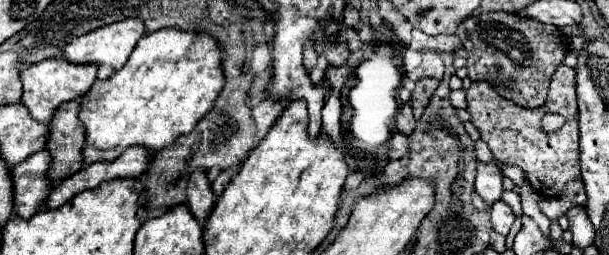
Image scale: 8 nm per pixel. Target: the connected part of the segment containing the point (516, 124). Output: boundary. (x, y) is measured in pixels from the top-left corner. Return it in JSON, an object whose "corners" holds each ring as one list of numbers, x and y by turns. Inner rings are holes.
{"corners":[[559,64,551,76,551,88,547,96,547,104,541,108,521,108,511,100,497,94,491,82,477,80,467,90,467,112,471,116,473,126,479,130,481,140,487,142,495,160,519,166,531,188,539,196,563,196,565,188,571,180,581,176,579,168,579,132,577,132,577,100,575,100,575,72,573,68],[547,112,561,114,565,124,551,134,541,130,541,118]]}

